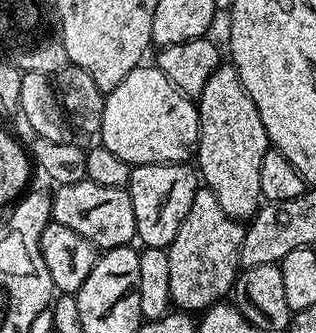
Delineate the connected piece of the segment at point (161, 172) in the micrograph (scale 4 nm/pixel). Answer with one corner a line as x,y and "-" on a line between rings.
190,163
182,164
136,164
131,170
131,181
126,190
133,202
133,218
137,218
135,235
143,248
166,248
177,238
189,206
201,187
200,177
191,169

